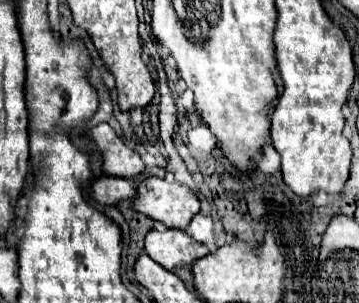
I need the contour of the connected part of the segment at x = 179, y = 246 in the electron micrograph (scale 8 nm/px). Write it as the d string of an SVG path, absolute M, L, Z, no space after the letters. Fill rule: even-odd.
M181 229L149 231L145 237L145 251L153 261L173 271L183 281L193 279L193 263L209 253L209 249L203 243L197 243L191 235L187 235Z

